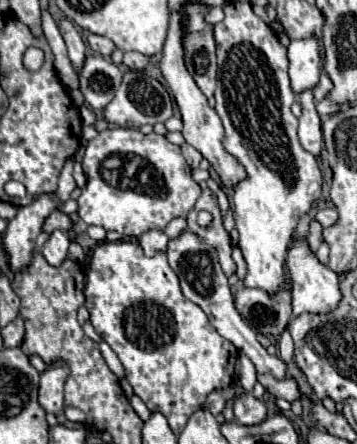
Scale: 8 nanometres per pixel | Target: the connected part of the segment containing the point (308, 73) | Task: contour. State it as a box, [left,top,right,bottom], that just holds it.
[288,36,322,94]

